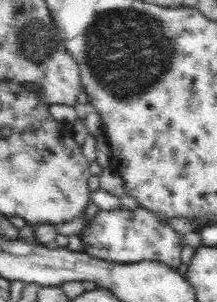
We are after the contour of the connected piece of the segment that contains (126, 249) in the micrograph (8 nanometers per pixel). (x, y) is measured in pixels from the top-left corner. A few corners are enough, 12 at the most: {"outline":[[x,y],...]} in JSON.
{"outline":[[141,206],[101,210],[83,251],[121,263],[182,263],[182,235]]}

